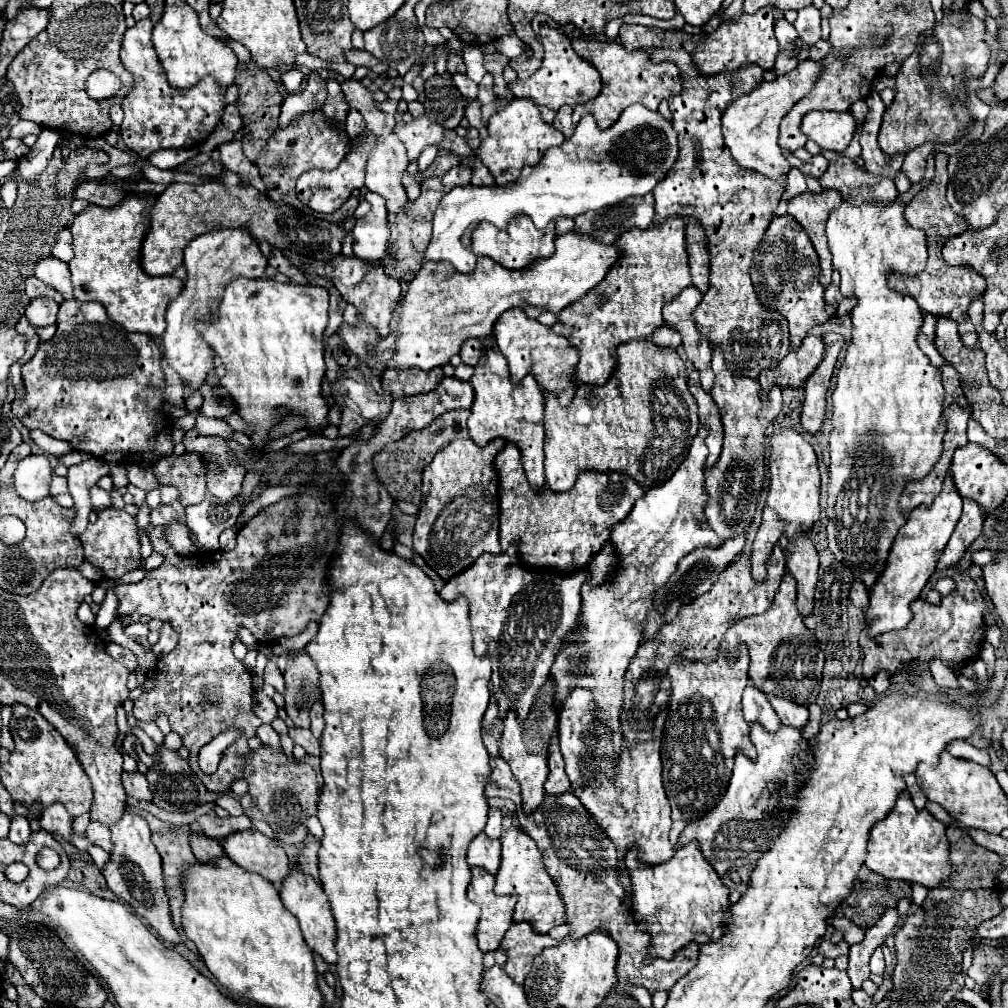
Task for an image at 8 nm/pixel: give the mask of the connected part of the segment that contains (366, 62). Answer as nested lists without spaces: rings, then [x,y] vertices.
[[[353,50],[353,52],[349,52],[349,54],[345,54],[347,56],[347,62],[351,62],[351,64],[355,64],[355,66],[367,66],[367,68],[371,68],[371,66],[377,66],[379,64],[379,60],[377,58],[373,58],[369,52],[365,52],[365,50]]]

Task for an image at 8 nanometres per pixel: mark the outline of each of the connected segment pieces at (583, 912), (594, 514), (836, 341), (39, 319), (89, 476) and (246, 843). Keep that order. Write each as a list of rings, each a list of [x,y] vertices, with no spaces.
[[[491,756],[491,774],[485,784],[485,796],[487,798],[511,798],[517,804],[517,816],[521,822],[521,828],[537,842],[537,848],[541,850],[543,862],[549,870],[549,876],[559,880],[561,898],[567,908],[567,926],[573,928],[573,934],[567,938],[583,938],[595,928],[607,928],[611,932],[611,938],[619,944],[619,960],[617,960],[617,986],[615,992],[625,994],[627,984],[643,986],[649,992],[665,990],[669,992],[673,984],[697,964],[699,946],[689,946],[681,950],[673,960],[653,960],[651,964],[643,964],[649,936],[643,932],[637,932],[637,924],[631,916],[631,912],[625,912],[625,892],[629,890],[629,870],[617,872],[617,850],[613,850],[613,842],[605,838],[605,832],[597,828],[593,818],[589,818],[589,812],[581,806],[581,802],[569,792],[561,796],[545,796],[543,804],[533,812],[525,814],[521,810],[521,794],[519,786],[509,770],[509,764],[501,758]]]
[[[507,444],[495,458],[493,470],[497,472],[499,480],[499,542],[501,552],[507,550],[507,546],[517,544],[517,556],[519,564],[531,570],[557,570],[561,574],[569,574],[571,570],[581,570],[589,564],[589,558],[593,558],[605,544],[605,538],[609,530],[621,522],[633,508],[635,500],[645,494],[633,478],[623,474],[593,474],[585,472],[577,478],[577,484],[569,492],[549,492],[545,488],[543,492],[533,492],[533,488],[527,484],[525,472],[521,470],[521,456],[517,446]]]
[[[831,332],[823,336],[825,342],[825,354],[821,364],[815,368],[815,372],[805,382],[805,400],[803,400],[803,412],[801,412],[801,428],[809,434],[819,434],[825,412],[827,412],[827,390],[829,380],[837,362],[837,356],[845,344],[843,336]]]
[[[41,296],[41,298],[33,298],[33,300],[31,300],[31,304],[29,304],[27,310],[25,310],[25,316],[29,318],[29,322],[31,322],[35,328],[41,328],[41,326],[55,324],[55,320],[57,320],[57,310],[59,310],[59,304],[57,304],[53,298]]]
[[[87,458],[81,464],[75,464],[69,468],[67,480],[69,480],[69,494],[75,502],[75,520],[73,520],[73,532],[81,534],[85,526],[89,524],[89,488],[101,478],[109,474],[109,464],[101,458]]]
[[[257,830],[233,832],[221,842],[225,854],[241,868],[261,874],[273,884],[281,884],[289,874],[285,850]]]

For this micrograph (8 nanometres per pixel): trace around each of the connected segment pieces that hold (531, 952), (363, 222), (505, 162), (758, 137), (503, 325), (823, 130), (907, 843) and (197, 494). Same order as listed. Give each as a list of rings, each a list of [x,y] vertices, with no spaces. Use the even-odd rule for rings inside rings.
[[[513,922],[513,926],[507,930],[505,938],[501,940],[501,948],[507,952],[507,964],[505,964],[505,972],[517,982],[525,982],[533,958],[537,954],[541,954],[543,948],[547,946],[555,946],[559,942],[555,942],[551,936],[539,936],[533,934],[533,930],[529,930],[529,926],[525,926],[525,922],[517,924]]]
[[[365,194],[365,200],[371,204],[371,212],[359,218],[351,230],[353,234],[353,252],[357,258],[379,260],[387,254],[389,242],[389,222],[385,198],[379,194]]]
[[[513,98],[503,110],[499,110],[489,118],[487,138],[481,142],[481,146],[473,154],[477,154],[479,160],[489,168],[495,182],[505,186],[521,174],[523,166],[537,164],[541,160],[541,154],[547,148],[561,146],[563,140],[565,136],[559,130],[543,122],[539,108],[533,102],[529,102],[527,98]]]
[[[803,60],[797,64],[795,70],[789,74],[779,76],[773,82],[761,82],[753,92],[739,96],[729,104],[723,120],[723,138],[727,148],[731,150],[731,156],[735,162],[747,170],[757,170],[759,174],[773,178],[783,188],[787,188],[787,174],[791,170],[791,164],[785,160],[781,148],[777,146],[777,134],[779,134],[779,122],[789,112],[793,104],[797,104],[803,96],[809,94],[809,90],[815,86],[819,76],[823,74],[825,66],[823,62],[815,60]]]
[[[509,310],[493,326],[499,352],[509,362],[509,372],[513,382],[519,386],[527,374],[533,374],[543,392],[555,392],[561,406],[567,406],[573,398],[573,364],[577,364],[577,352],[569,346],[567,338],[553,334],[551,328],[539,324],[537,320],[525,318],[523,310]]]
[[[809,112],[801,124],[803,134],[817,142],[825,150],[843,152],[853,134],[855,134],[855,118],[851,112]]]
[[[901,792],[895,808],[871,830],[865,866],[885,878],[897,878],[911,884],[919,882],[925,888],[937,888],[953,874],[945,830],[947,824],[935,820],[927,810],[917,810],[909,794]]]
[[[197,452],[165,456],[153,468],[157,482],[167,482],[181,492],[183,506],[203,502],[207,490],[207,472],[209,470]]]

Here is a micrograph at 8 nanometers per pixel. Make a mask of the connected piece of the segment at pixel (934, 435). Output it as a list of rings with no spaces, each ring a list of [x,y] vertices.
[[[843,202],[831,216],[827,222],[827,240],[829,240],[829,248],[833,254],[833,268],[841,274],[841,294],[843,296],[855,296],[857,298],[857,306],[851,312],[851,320],[853,320],[853,330],[851,330],[851,344],[847,348],[845,360],[837,372],[837,384],[835,390],[831,394],[833,398],[833,432],[831,432],[831,476],[829,476],[829,506],[833,510],[827,510],[829,516],[829,524],[827,524],[827,536],[829,536],[829,546],[833,550],[851,550],[859,552],[859,558],[863,556],[865,564],[859,566],[859,576],[867,588],[871,588],[875,584],[875,580],[881,576],[883,568],[885,568],[885,560],[889,554],[889,548],[893,544],[893,538],[897,536],[897,530],[905,524],[905,516],[897,510],[897,498],[895,498],[895,490],[893,488],[905,488],[905,482],[909,478],[923,478],[923,474],[927,474],[933,468],[933,462],[937,462],[937,456],[941,454],[941,444],[943,444],[943,434],[945,434],[945,424],[941,422],[943,416],[943,396],[945,390],[941,386],[941,372],[929,362],[929,358],[921,352],[921,348],[917,346],[917,334],[919,328],[923,324],[923,312],[917,306],[917,302],[913,302],[913,298],[909,296],[901,296],[897,292],[893,292],[887,285],[889,274],[916,276],[923,272],[926,266],[926,258],[928,258],[927,246],[925,246],[925,236],[921,234],[921,230],[911,228],[905,222],[905,204],[899,202],[891,202],[889,206],[877,206],[877,204],[861,204],[861,206],[849,206],[847,202]]]

